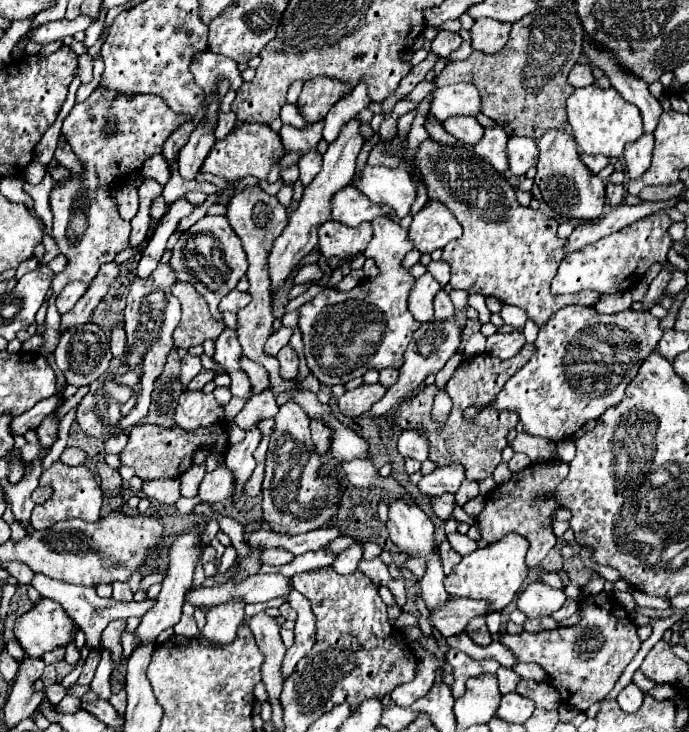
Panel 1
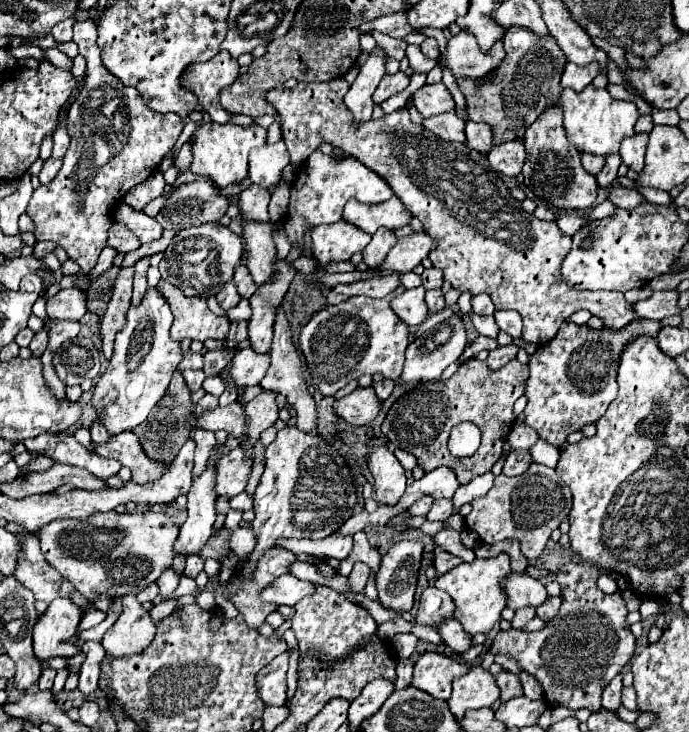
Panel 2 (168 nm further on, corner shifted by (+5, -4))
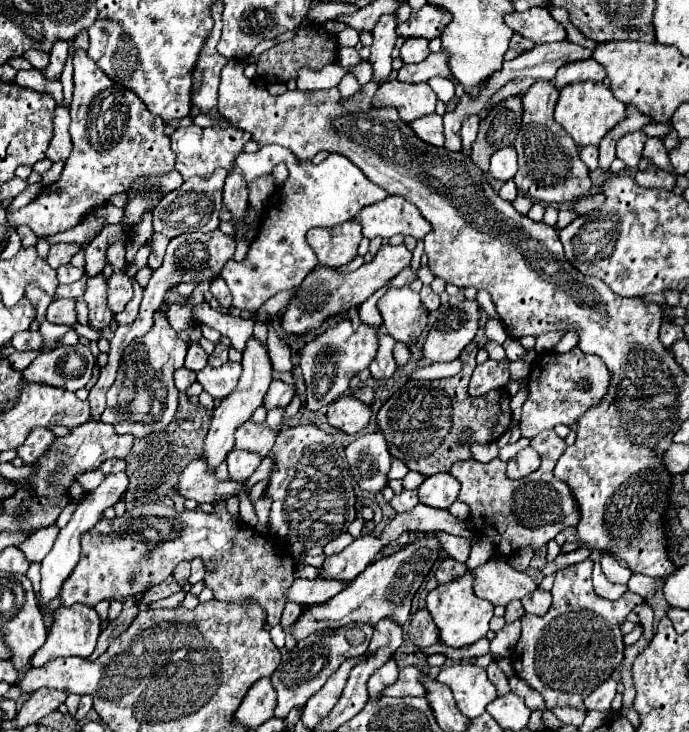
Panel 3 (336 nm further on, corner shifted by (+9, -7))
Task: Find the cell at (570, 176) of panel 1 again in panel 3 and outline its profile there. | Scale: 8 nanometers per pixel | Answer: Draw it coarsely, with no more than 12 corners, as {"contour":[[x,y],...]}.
{"contour":[[537,79],[521,97],[519,193],[575,203],[591,179],[553,119],[559,89]]}

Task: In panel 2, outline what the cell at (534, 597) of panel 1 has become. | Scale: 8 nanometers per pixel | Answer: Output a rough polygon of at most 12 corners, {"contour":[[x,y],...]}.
{"contour":[[529,574],[503,580],[511,610],[539,608],[545,586]]}

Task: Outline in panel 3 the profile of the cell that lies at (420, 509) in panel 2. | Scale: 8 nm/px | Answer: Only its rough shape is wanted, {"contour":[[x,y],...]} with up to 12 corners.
{"contour":[[403,489],[391,499],[397,513],[411,511],[419,503],[417,491]]}

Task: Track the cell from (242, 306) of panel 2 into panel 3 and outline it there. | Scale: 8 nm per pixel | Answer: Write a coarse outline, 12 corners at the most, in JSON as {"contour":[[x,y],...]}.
{"contour":[[193,307],[193,319],[217,329],[241,351],[253,335],[253,321],[209,307]]}

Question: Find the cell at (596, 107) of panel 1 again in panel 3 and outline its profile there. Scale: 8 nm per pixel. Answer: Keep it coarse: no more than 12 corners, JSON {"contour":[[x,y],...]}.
{"contour":[[601,81],[569,83],[555,121],[579,147],[625,119]]}

